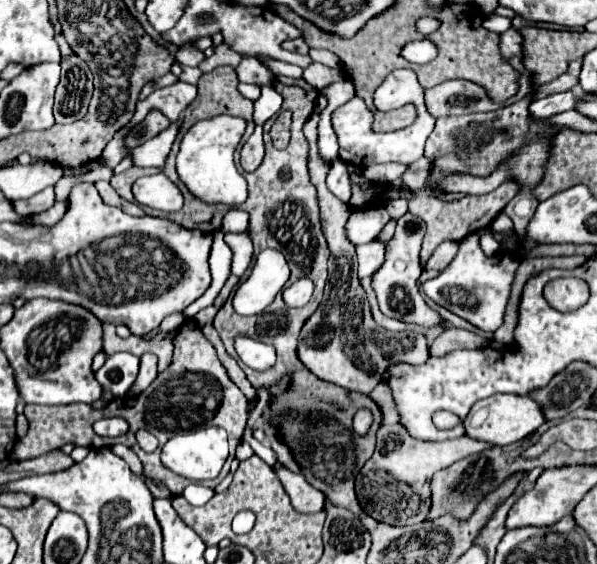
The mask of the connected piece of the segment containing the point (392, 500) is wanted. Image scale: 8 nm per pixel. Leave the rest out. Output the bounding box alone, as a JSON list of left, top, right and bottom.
[355,424,489,526]

